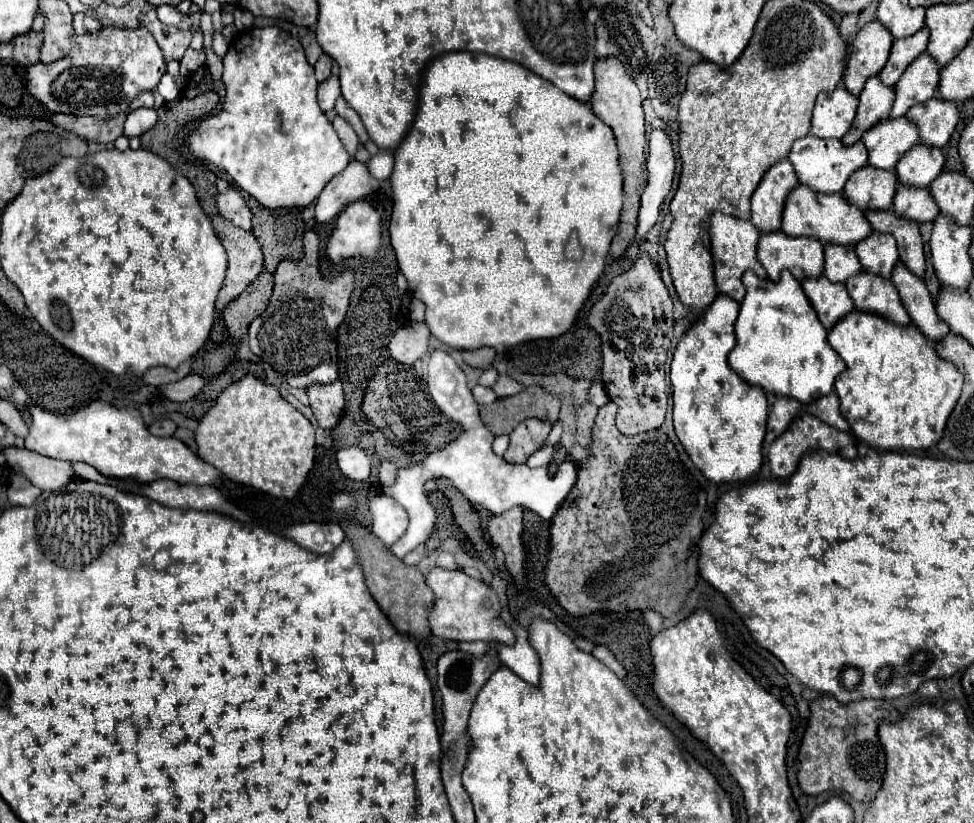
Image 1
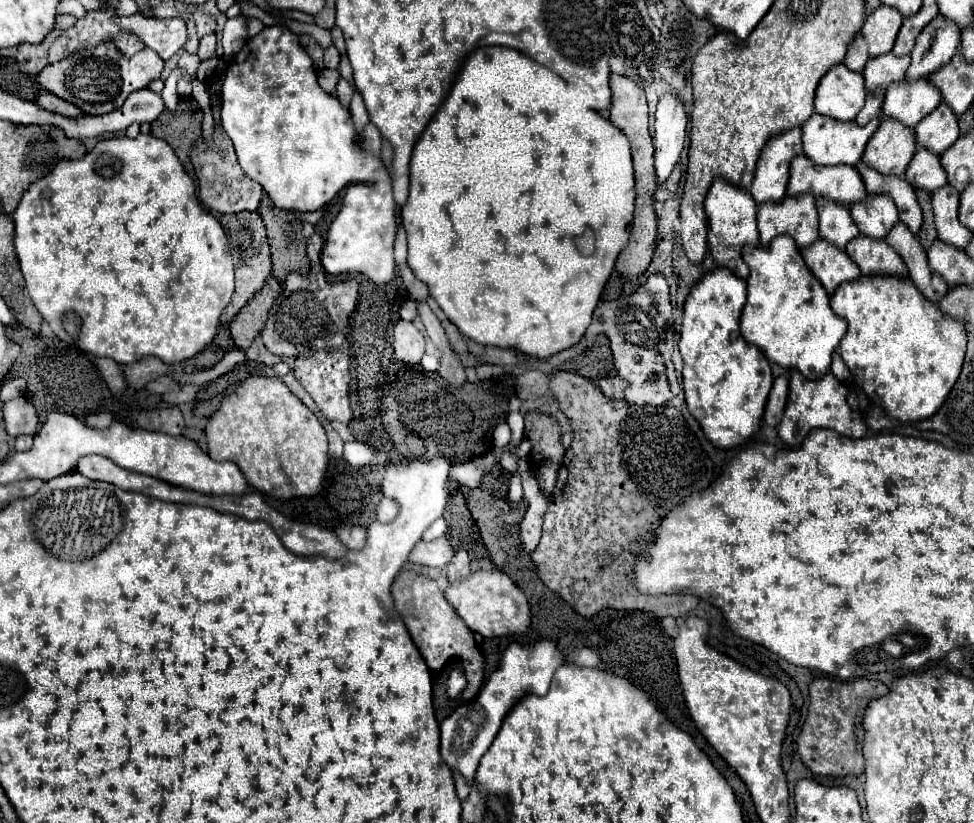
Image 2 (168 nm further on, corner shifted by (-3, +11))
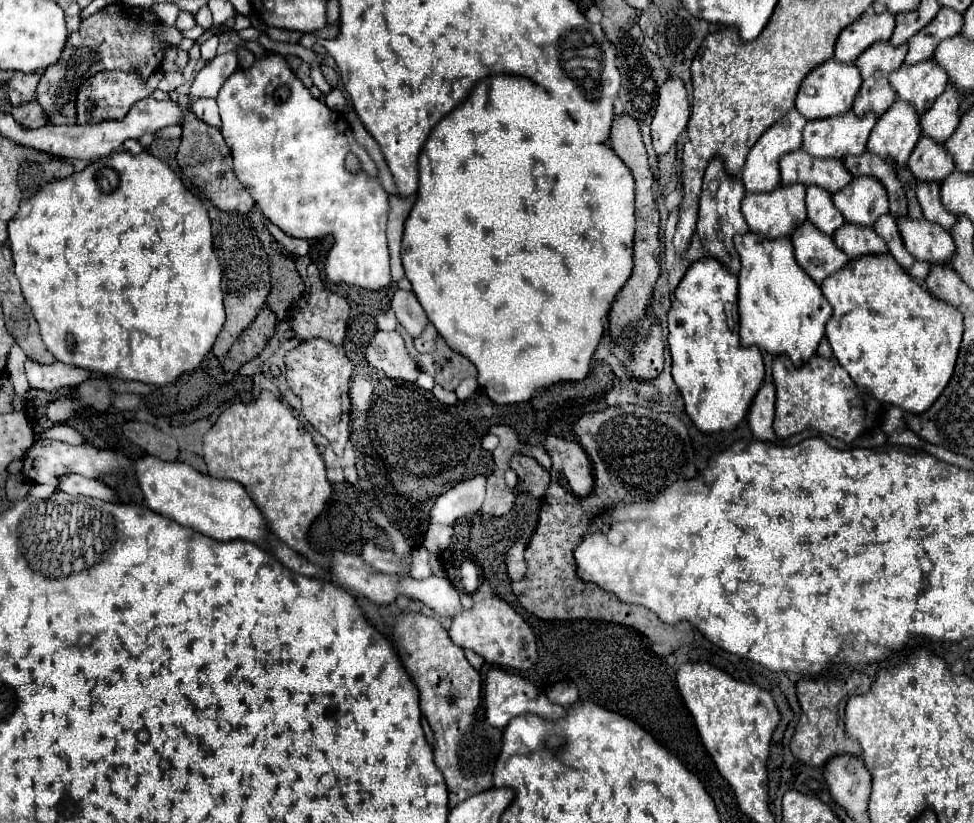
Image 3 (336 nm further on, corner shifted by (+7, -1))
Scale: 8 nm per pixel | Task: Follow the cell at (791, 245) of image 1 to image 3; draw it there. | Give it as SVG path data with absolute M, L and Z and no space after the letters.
M791 183L791 185L777 185L773 191L763 193L745 193L741 201L741 209L745 215L745 221L751 231L761 233L769 239L777 237L791 237L793 231L807 219L805 211L805 185Z

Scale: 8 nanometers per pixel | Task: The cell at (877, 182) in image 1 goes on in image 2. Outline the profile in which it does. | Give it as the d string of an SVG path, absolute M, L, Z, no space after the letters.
M879 125L875 135L869 139L861 163L879 171L881 175L903 175L911 157L915 155L913 131L899 129L899 125Z

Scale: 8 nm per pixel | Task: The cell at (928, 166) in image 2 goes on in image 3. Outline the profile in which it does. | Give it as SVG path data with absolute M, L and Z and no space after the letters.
M923 135L909 157L909 169L917 177L917 181L941 183L955 167L953 157L947 153L945 145Z

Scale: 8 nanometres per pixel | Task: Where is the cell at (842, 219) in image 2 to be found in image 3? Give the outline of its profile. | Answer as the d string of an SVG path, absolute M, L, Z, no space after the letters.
M819 185L807 187L807 217L827 235L833 235L845 223L843 215L831 201L831 193L827 193L827 189L821 189Z

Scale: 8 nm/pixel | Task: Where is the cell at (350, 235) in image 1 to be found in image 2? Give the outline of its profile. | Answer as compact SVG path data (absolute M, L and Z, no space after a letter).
M271 25L249 39L243 51L227 67L221 99L221 127L235 145L239 165L247 177L255 179L265 189L275 207L291 211L315 211L329 203L349 183L367 183L349 185L349 193L341 203L341 211L329 227L321 263L329 273L335 275L359 271L375 283L391 281L395 273L393 241L397 233L391 179L383 161L361 149L349 111L345 111L341 103L333 95L325 93L317 83L313 61L299 45L297 35L291 33L285 25Z

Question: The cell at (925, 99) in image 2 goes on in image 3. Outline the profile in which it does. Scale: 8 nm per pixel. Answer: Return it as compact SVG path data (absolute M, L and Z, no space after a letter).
M931 57L915 65L903 63L889 75L889 81L899 99L913 103L919 113L925 113L933 105L933 101L945 91L949 75Z

